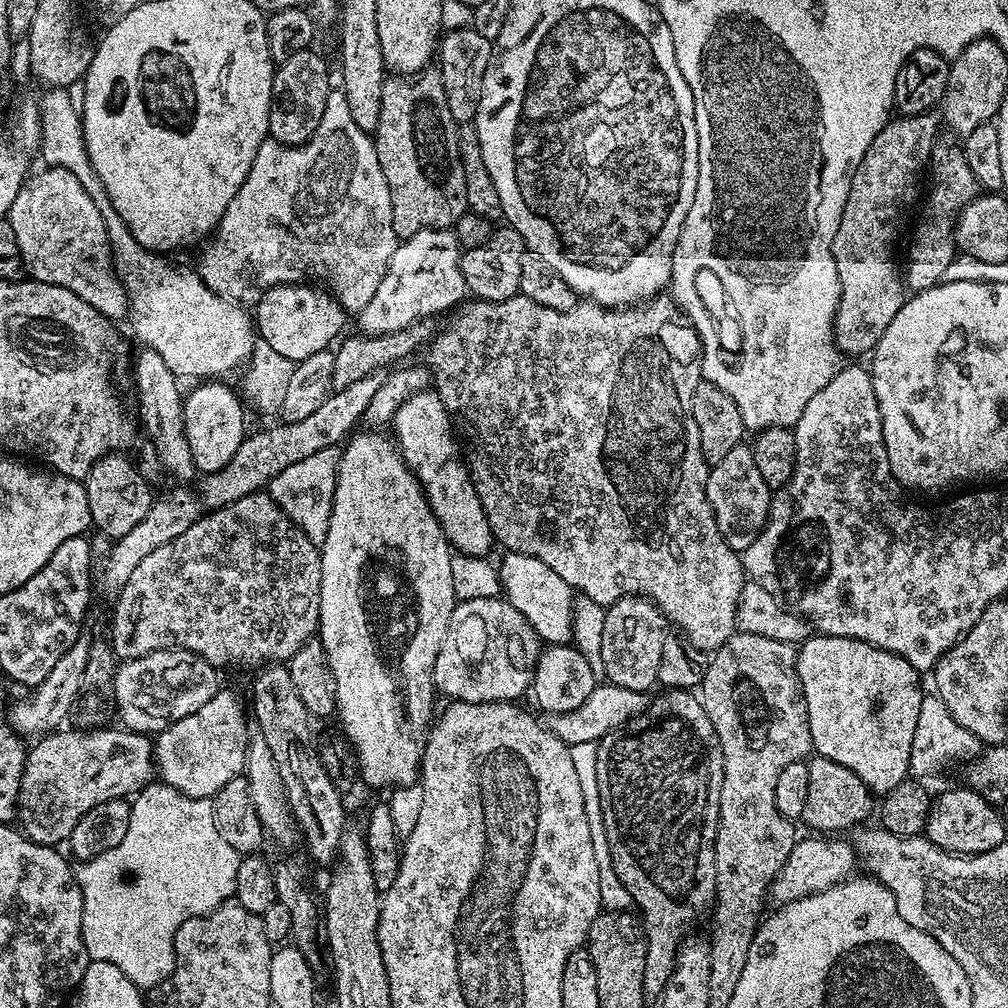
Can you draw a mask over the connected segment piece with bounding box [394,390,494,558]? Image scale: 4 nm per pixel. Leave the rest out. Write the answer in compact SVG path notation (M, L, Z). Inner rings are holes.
M435 390L415 393L397 410L395 426L394 443L400 457L424 488L428 505L438 518L449 545L464 556L487 557L487 552L494 548L490 522L479 504L480 499L462 459L462 448L454 431L452 415L446 410L442 398Z

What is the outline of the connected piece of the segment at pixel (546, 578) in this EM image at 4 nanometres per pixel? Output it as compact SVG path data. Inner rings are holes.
M521 552L503 553L504 557L498 561L498 573L500 578L500 587L502 589L503 599L508 600L514 606L514 610L518 610L524 615L524 620L535 632L535 635L550 646L568 646L572 641L572 605L574 599L574 590L566 582L562 582L562 578L558 578L558 574L554 574L554 570L550 570L550 566L546 566L546 562L542 562L538 558L534 558L530 554L522 554Z

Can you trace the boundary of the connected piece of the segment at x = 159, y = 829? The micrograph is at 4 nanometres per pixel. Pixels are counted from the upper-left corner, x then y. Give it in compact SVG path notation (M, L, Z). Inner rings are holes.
M149 782L135 793L131 805L130 827L126 829L122 842L118 842L118 846L114 846L114 850L106 850L92 860L85 860L79 865L80 868L75 869L76 881L80 883L82 902L84 903L82 906L82 938L88 951L89 961L111 962L113 966L118 966L118 970L122 970L122 974L126 974L126 978L130 978L130 982L134 982L136 987L141 990L156 987L159 989L172 974L176 935L182 922L195 916L207 916L208 913L215 912L224 901L233 899L241 853L236 852L234 846L230 846L230 842L226 842L226 838L222 838L222 834L218 834L218 826L214 826L211 799L199 800L193 796L183 796L178 790L171 788L169 784Z

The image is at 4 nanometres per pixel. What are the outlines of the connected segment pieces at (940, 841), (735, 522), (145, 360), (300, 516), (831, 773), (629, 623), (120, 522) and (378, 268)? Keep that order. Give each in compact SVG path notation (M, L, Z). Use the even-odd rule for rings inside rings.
M952 788L933 799L923 835L934 846L938 846L944 852L953 852L956 856L982 854L986 850L994 850L994 846L998 846L1006 838L1004 820L996 812L999 812L997 805L991 804L973 788Z
M741 442L722 458L722 462L708 469L706 494L718 522L718 530L732 548L743 550L758 538L768 521L768 511L772 508L773 489L766 486L758 465L754 463L754 454L747 443Z
M144 346L137 354L134 362L134 380L138 390L140 420L152 442L151 447L157 456L157 461L162 468L166 468L178 480L193 480L197 477L198 469L190 451L189 440L185 438L184 412L182 391L178 388L178 378L173 374L166 362L159 357L153 348Z
M339 447L310 454L310 458L302 458L302 462L294 462L294 466L286 466L280 474L266 485L266 491L272 501L292 519L297 528L301 528L317 546L323 545L326 530L330 526L330 514L334 502L334 486L340 465Z
M813 755L807 761L810 770L810 787L806 793L806 810L802 810L800 820L808 823L816 834L838 834L842 828L861 825L868 815L873 815L873 793L862 778L846 766L834 762L825 756Z
M623 596L618 602L607 605L602 631L602 659L607 683L642 693L657 687L658 661L662 658L665 631L664 613L643 596Z
M109 454L94 462L89 470L88 477L82 483L90 506L92 524L100 531L97 533L115 538L134 530L134 526L138 526L138 522L146 518L146 510L150 510L154 493L151 486L144 481L145 473L137 465L136 468L124 454Z
M343 90L329 91L326 98L326 110L322 110L322 122L318 122L318 130L305 144L280 144L277 140L267 139L258 146L258 154L254 154L254 162L250 166L250 174L246 174L246 182L234 194L234 198L226 206L214 235L207 241L208 245L200 252L200 281L214 294L227 300L235 300L244 306L255 305L264 291L274 284L299 284L307 281L307 276L316 275L319 283L336 301L344 307L345 313L359 314L378 290L378 282L382 274L386 274L386 266L396 249L398 238L394 234L394 222L390 210L390 186L386 186L386 174L382 174L382 166L378 166L378 154L373 137L358 126L354 126L354 118L350 115L350 105L346 102Z

